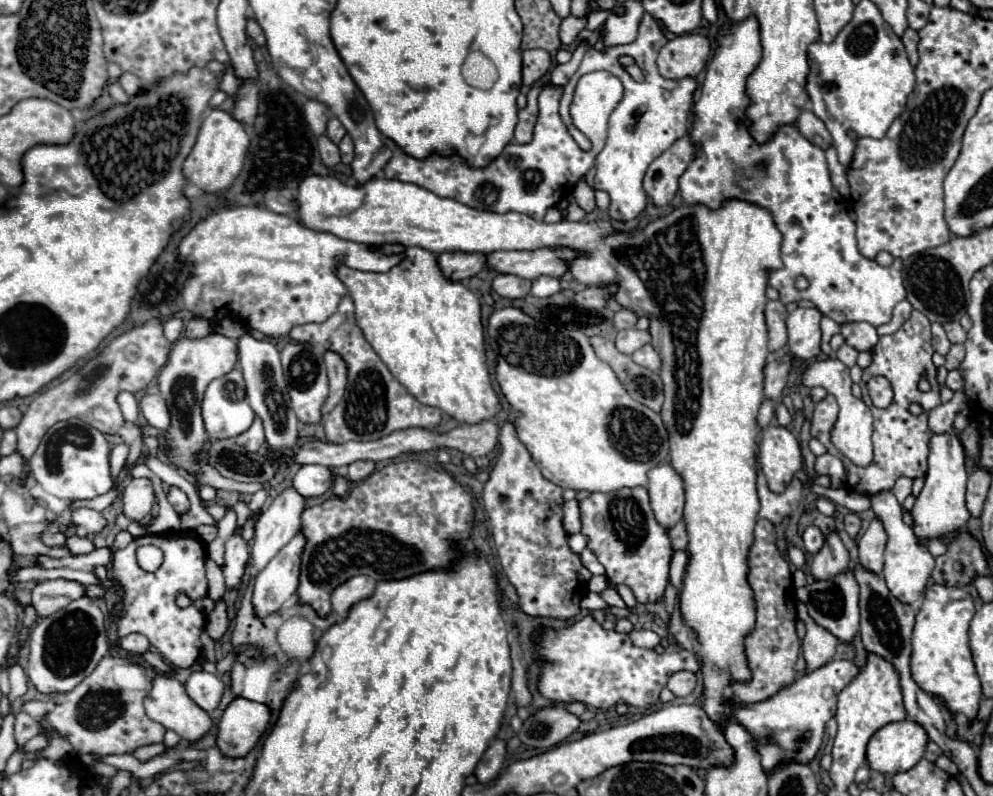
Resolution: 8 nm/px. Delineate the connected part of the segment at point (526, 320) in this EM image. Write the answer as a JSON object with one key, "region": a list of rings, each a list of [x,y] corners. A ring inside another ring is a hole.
{"region":[[[504,307],[504,309],[498,309],[498,311],[494,311],[490,315],[488,327],[486,327],[486,341],[488,341],[488,347],[496,355],[496,381],[500,385],[500,391],[506,397],[510,409],[518,413],[518,417],[512,419],[516,435],[524,443],[528,453],[532,455],[534,463],[542,469],[542,475],[548,481],[552,481],[554,485],[560,485],[562,489],[590,491],[590,493],[594,493],[594,491],[608,493],[608,491],[616,491],[616,489],[622,489],[622,487],[638,487],[638,485],[646,485],[648,483],[648,471],[652,467],[656,467],[658,463],[668,459],[670,443],[668,443],[668,433],[664,429],[664,423],[662,423],[660,415],[654,413],[652,409],[648,409],[646,405],[640,405],[638,401],[634,401],[628,395],[628,391],[622,387],[622,383],[618,381],[618,377],[614,375],[610,365],[596,357],[596,353],[594,353],[594,349],[590,345],[590,339],[580,329],[566,329],[566,327],[556,327],[554,323],[542,323],[542,321],[526,315],[518,307]]]}

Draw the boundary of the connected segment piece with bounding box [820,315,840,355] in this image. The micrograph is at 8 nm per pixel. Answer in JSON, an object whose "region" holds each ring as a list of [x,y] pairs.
{"region":[[[824,315],[820,327],[822,327],[822,345],[820,347],[822,347],[822,351],[826,355],[830,355],[830,339],[832,339],[832,335],[836,335],[840,331],[840,325],[836,321],[832,321],[830,317]]]}

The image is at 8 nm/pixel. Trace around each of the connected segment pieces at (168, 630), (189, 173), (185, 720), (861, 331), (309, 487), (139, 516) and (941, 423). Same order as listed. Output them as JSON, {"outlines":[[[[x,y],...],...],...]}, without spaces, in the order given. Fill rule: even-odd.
{"outlines":[[[[178,531],[166,535],[144,535],[134,539],[124,549],[114,551],[112,555],[112,579],[118,585],[120,601],[124,615],[118,621],[118,635],[124,637],[128,633],[142,633],[148,637],[150,645],[154,645],[164,661],[174,665],[176,669],[194,667],[194,663],[202,655],[200,633],[206,625],[206,615],[196,605],[188,609],[180,609],[176,605],[176,595],[184,591],[192,601],[208,595],[208,581],[204,573],[206,565],[206,547],[192,531]],[[140,545],[156,545],[164,553],[164,563],[156,573],[146,573],[136,563],[136,549]]],[[[212,109],[198,131],[196,145],[192,147],[190,155],[184,161],[184,167],[182,167],[184,177],[206,193],[220,193],[220,191],[228,189],[244,165],[248,143],[250,143],[250,139],[248,139],[246,127],[242,123],[238,123],[226,111]]],[[[164,673],[154,675],[154,679],[152,679],[152,691],[150,691],[148,697],[144,699],[144,709],[146,709],[146,715],[148,715],[152,721],[164,725],[164,727],[170,729],[170,731],[176,731],[184,741],[190,741],[190,743],[202,739],[202,737],[210,731],[210,727],[212,727],[210,715],[208,715],[204,709],[200,709],[200,707],[186,695],[184,685],[182,685],[180,681],[176,681],[174,677],[164,675]]],[[[844,323],[840,333],[844,335],[846,343],[858,351],[872,351],[878,343],[876,327],[872,327],[870,323]]],[[[302,465],[292,483],[302,497],[318,497],[332,485],[332,473],[322,465]]],[[[132,479],[122,489],[122,513],[132,521],[142,521],[154,505],[154,489],[148,479]]],[[[956,391],[954,397],[948,401],[948,403],[942,403],[934,409],[928,411],[928,425],[932,429],[932,433],[956,433],[956,429],[952,427],[954,423],[954,417],[958,415],[958,411],[966,409],[968,407],[968,399],[962,391]]]]}

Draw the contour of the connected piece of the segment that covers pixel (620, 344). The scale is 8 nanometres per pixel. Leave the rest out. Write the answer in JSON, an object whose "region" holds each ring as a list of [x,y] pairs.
{"region":[[[624,329],[624,331],[618,331],[614,343],[616,343],[616,347],[622,353],[632,355],[636,349],[648,345],[650,339],[652,339],[652,335],[650,335],[648,329],[646,331],[640,331],[640,329]]]}

